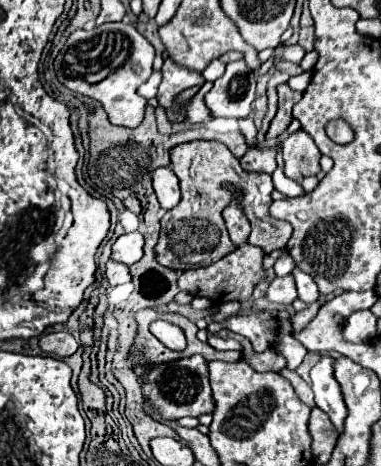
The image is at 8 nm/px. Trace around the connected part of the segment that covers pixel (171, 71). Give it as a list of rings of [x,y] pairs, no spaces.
[[[165,59],[161,73],[163,73],[163,79],[159,83],[157,101],[159,101],[159,105],[163,105],[167,109],[169,121],[185,121],[183,109],[179,109],[179,113],[171,113],[171,103],[179,91],[189,89],[189,87],[201,87],[205,83],[205,79],[201,73],[191,73],[187,69],[179,69],[169,59]]]

